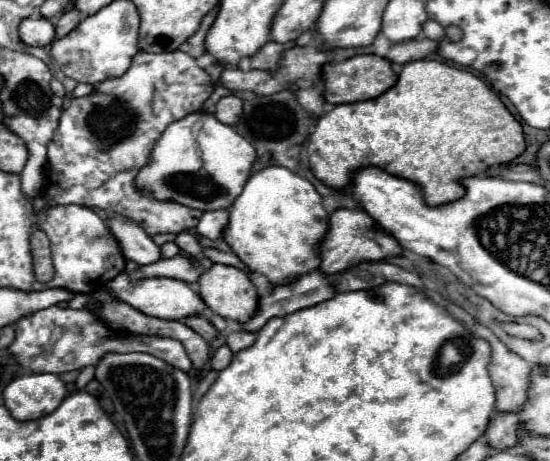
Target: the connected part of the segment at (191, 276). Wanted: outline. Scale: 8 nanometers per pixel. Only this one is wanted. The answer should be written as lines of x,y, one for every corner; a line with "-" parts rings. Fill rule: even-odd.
172,257
172,259
160,259
154,265
144,265
138,271
132,271
130,277
142,279
142,277
172,277
172,279
180,279
180,281
188,281
188,283
196,283
198,281
198,271
192,267
192,263
186,257

